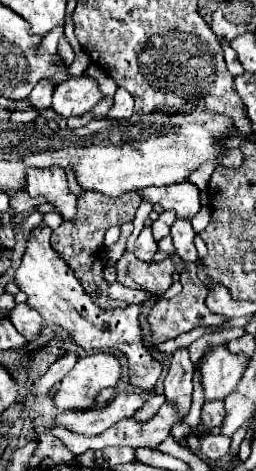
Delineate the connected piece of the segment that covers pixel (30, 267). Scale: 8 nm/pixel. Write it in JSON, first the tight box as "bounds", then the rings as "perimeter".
{"bounds":[16,227,162,391],"perimeter":[[[36,227],[36,229],[32,229],[32,233],[28,237],[26,253],[16,271],[16,283],[28,295],[26,303],[32,309],[36,309],[46,321],[62,327],[78,347],[82,347],[86,351],[100,349],[100,347],[110,347],[110,349],[122,351],[128,359],[130,383],[142,391],[154,389],[154,385],[162,373],[162,363],[156,361],[142,343],[142,329],[140,329],[140,321],[138,321],[142,305],[128,305],[124,309],[112,309],[112,311],[104,311],[104,309],[96,307],[92,303],[92,299],[84,293],[82,285],[74,277],[72,269],[52,249],[50,235],[52,235],[52,229]]]}

